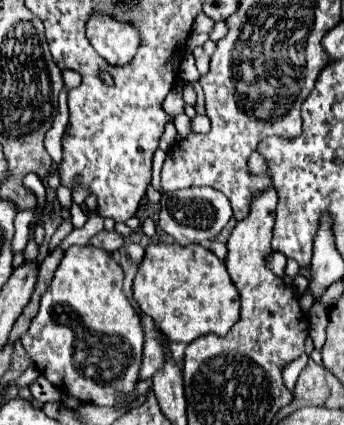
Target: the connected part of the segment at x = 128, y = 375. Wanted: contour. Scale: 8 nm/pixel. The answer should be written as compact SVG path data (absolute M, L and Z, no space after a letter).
M90 244L70 246L60 266L56 268L50 288L40 300L40 310L36 318L20 340L42 376L46 376L52 384L58 384L64 392L76 396L86 404L114 406L116 396L130 396L138 380L144 332L140 326L140 316L136 314L122 290L122 280L124 272L110 252Z

